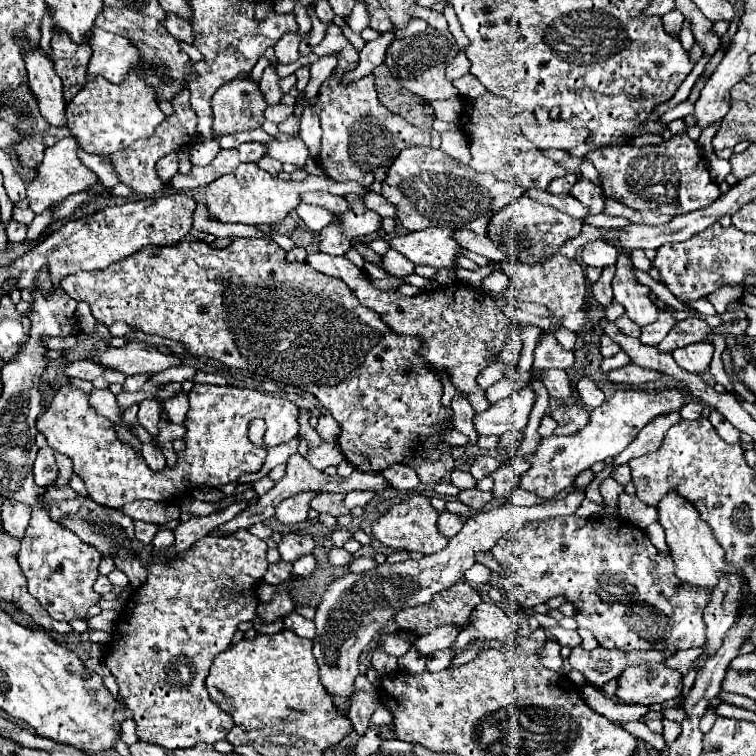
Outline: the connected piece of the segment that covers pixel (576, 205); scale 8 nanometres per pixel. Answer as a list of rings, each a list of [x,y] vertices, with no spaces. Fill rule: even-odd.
[[[530,189],[530,191],[526,191],[526,195],[528,195],[530,199],[534,199],[534,201],[538,201],[538,203],[550,205],[550,207],[554,207],[554,209],[558,209],[558,211],[564,211],[564,213],[576,217],[576,219],[584,219],[584,217],[590,213],[586,205],[582,205],[580,201],[576,201],[576,197],[572,197],[572,195],[568,195],[568,193],[566,193],[566,195],[552,195],[552,193],[548,193],[548,191]]]

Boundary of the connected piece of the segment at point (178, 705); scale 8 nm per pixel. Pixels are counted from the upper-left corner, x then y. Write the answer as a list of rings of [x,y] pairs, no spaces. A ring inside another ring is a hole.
[[[240,529],[238,533],[232,533],[232,535],[226,535],[226,537],[212,537],[212,535],[206,535],[202,539],[198,539],[186,553],[182,553],[182,557],[174,557],[170,563],[154,563],[148,567],[148,577],[146,581],[132,593],[134,597],[130,597],[126,601],[126,607],[124,611],[118,615],[116,619],[116,625],[114,625],[114,631],[112,631],[112,641],[106,645],[106,651],[104,651],[104,665],[110,669],[110,673],[116,677],[116,683],[120,687],[120,697],[124,697],[128,709],[132,711],[132,719],[136,721],[136,735],[140,741],[144,743],[154,743],[154,745],[160,745],[164,749],[186,749],[186,747],[192,747],[196,743],[216,743],[220,739],[226,737],[226,733],[234,727],[234,721],[228,713],[224,713],[218,703],[208,695],[206,691],[206,677],[208,677],[208,671],[210,671],[210,663],[214,659],[214,655],[226,651],[230,647],[230,641],[238,629],[238,625],[242,621],[252,621],[254,615],[256,615],[256,605],[258,605],[258,597],[256,597],[256,583],[262,579],[262,575],[266,573],[266,567],[268,567],[268,561],[266,561],[266,551],[268,551],[268,545],[266,541],[254,537],[252,533],[248,533],[246,529]]]

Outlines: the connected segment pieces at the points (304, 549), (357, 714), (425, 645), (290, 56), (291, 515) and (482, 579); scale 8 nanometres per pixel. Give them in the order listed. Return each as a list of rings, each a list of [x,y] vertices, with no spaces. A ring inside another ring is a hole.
[[[284,533],[280,543],[280,557],[284,561],[296,561],[296,557],[302,557],[304,553],[312,553],[314,539],[312,535],[300,535],[300,533]]]
[[[358,693],[352,697],[352,705],[350,705],[350,711],[348,711],[348,717],[354,725],[354,731],[362,737],[368,729],[368,717],[374,713],[374,709],[378,707],[380,703],[380,697],[378,693]]]
[[[440,625],[440,627],[436,627],[434,631],[430,631],[428,635],[418,637],[414,645],[416,645],[424,655],[430,655],[430,653],[434,653],[434,651],[438,651],[438,649],[448,649],[448,647],[452,647],[454,641],[456,641],[456,637],[458,637],[458,633],[460,633],[460,629],[458,629],[456,625]]]
[[[288,33],[284,35],[278,45],[274,47],[274,53],[276,53],[276,59],[280,63],[294,63],[298,59],[298,45],[300,45],[300,35],[298,33]]]
[[[304,491],[304,493],[298,493],[298,495],[284,499],[276,509],[276,519],[280,523],[300,523],[300,521],[304,521],[308,517],[308,511],[310,511],[310,501],[316,495],[318,493]]]
[[[476,563],[472,569],[465,572],[464,577],[467,581],[477,584],[486,584],[490,581],[490,569],[484,565]]]

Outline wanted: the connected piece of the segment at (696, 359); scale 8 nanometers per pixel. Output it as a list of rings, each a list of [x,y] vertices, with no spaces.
[[[692,343],[682,349],[676,349],[672,353],[672,357],[678,363],[678,367],[682,367],[690,373],[704,373],[710,367],[712,353],[714,353],[712,343]]]

